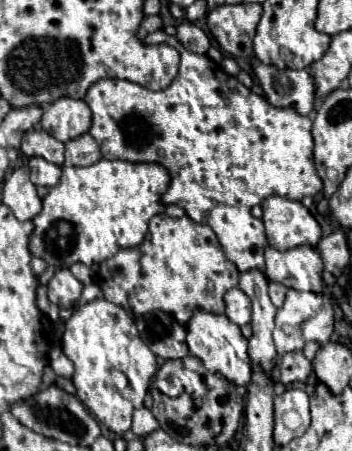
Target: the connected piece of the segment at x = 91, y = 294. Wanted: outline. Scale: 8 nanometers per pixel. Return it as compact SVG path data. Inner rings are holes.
M91 283L84 286L81 298L78 303L80 305L86 304L87 302L90 302L101 296L102 296L102 291L100 289L100 286L96 283Z

